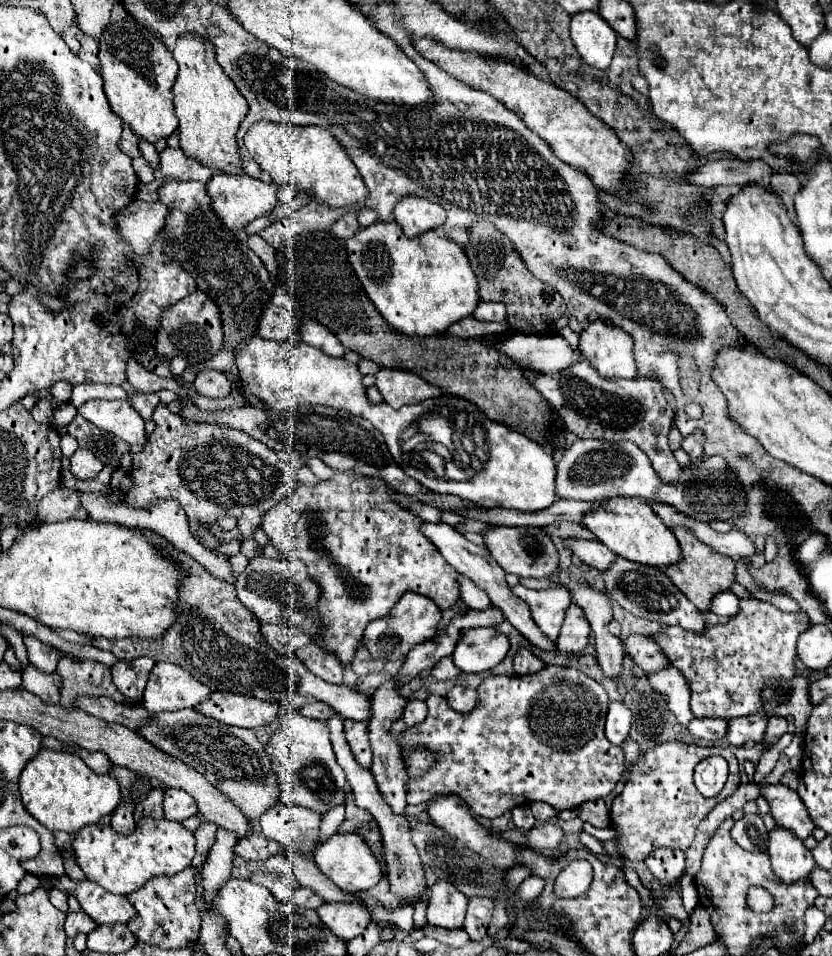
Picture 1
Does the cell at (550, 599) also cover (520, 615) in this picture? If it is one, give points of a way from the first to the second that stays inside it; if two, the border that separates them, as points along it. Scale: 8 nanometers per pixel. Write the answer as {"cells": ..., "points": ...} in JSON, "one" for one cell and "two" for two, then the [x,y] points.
{"cells":"two","points":[[511,587],[512,592],[528,604],[532,620],[540,628],[541,633],[547,639],[555,641]]}

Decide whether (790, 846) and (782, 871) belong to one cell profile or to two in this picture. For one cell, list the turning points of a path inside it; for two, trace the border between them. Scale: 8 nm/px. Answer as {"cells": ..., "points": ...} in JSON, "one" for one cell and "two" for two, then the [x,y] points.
{"cells":"one","points":[[799,862]]}

